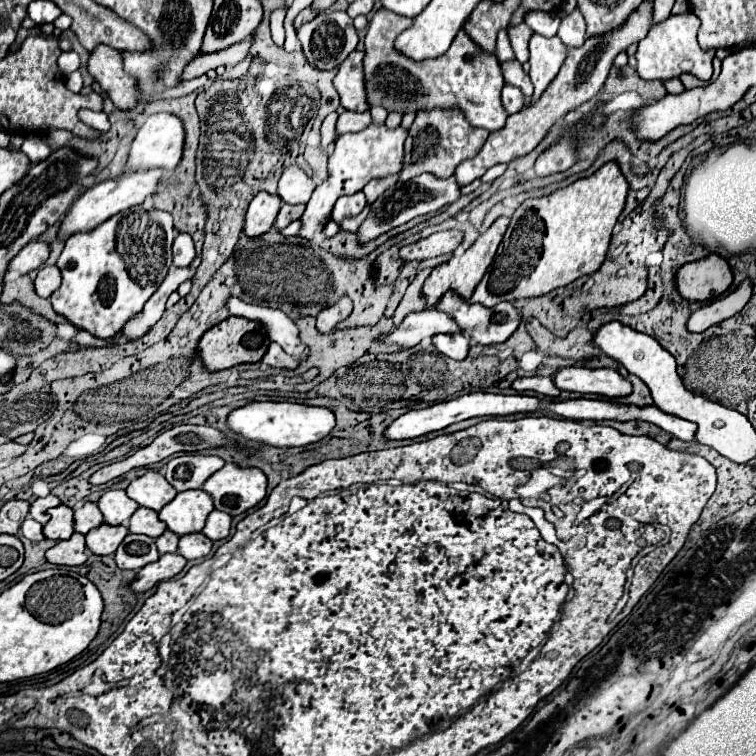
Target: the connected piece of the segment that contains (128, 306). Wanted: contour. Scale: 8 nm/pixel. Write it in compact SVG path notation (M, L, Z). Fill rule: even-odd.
M143 207L113 215L107 223L95 227L95 231L71 235L57 259L61 287L51 295L55 313L93 337L115 337L125 329L129 319L143 311L147 299L163 283L171 267L173 239L173 217L165 211Z

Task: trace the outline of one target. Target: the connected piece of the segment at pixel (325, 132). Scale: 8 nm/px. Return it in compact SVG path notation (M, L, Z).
M329 113L321 125L321 149L325 149L329 143L333 143L337 139L337 131L335 131L335 123L337 123L337 113Z

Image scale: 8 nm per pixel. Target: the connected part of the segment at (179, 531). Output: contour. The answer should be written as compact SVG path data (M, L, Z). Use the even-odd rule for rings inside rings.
M183 491L159 511L159 519L171 529L177 537L199 533L207 515L213 511L213 499L201 491Z

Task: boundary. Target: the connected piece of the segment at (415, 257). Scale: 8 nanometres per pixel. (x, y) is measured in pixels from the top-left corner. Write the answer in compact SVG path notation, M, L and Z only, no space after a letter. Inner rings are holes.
M461 231L433 233L427 239L421 239L413 245L401 247L401 259L403 261L423 261L423 259L447 255L447 253L453 253L461 245L461 241L463 241Z

